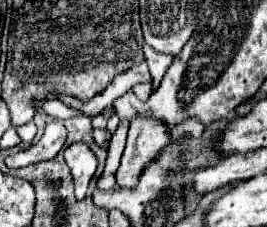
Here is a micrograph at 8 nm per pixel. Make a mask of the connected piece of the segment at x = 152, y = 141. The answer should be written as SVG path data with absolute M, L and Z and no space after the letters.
M135 119L129 125L127 147L121 157L121 165L117 169L117 183L119 187L133 187L137 185L139 173L145 163L167 143L167 135L161 123L151 119Z

